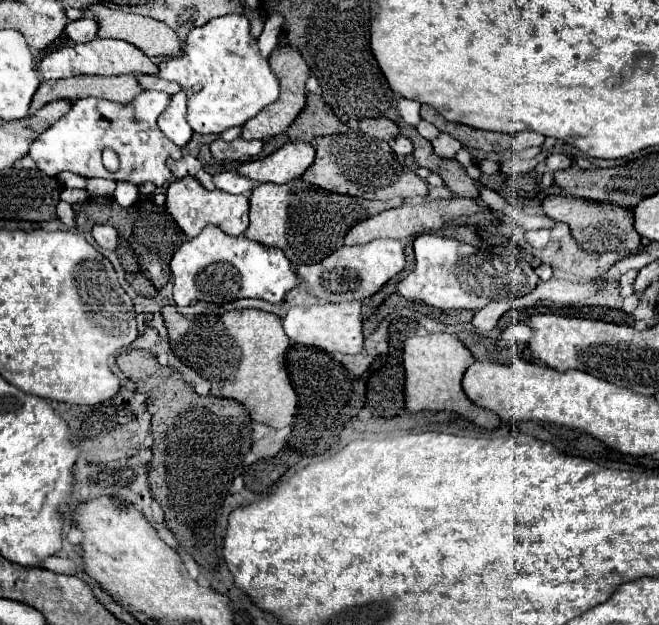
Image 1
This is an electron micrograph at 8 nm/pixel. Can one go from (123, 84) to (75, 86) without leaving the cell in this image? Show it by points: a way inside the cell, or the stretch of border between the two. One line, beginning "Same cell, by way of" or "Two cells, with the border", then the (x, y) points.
Same cell, by way of (100, 85)

